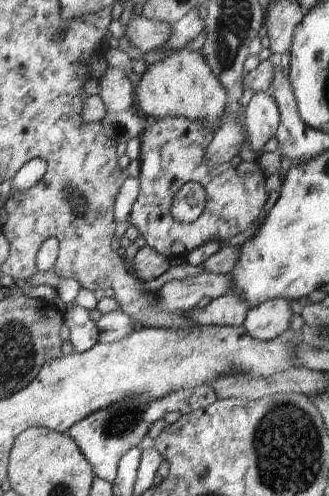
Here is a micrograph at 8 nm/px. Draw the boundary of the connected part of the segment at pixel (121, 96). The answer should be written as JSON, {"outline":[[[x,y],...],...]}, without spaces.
{"outline":[[[108,65],[105,75],[99,79],[99,97],[103,100],[107,111],[121,113],[136,109],[134,104],[134,87],[125,73]]]}

